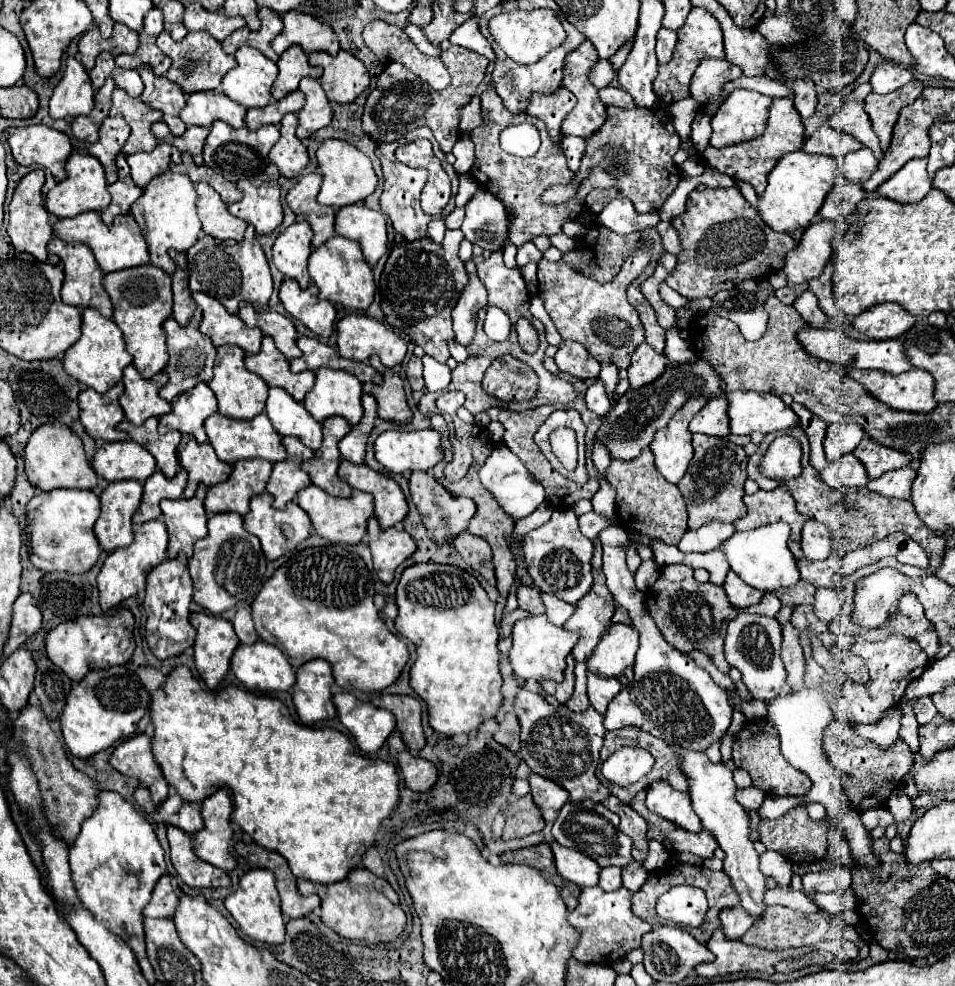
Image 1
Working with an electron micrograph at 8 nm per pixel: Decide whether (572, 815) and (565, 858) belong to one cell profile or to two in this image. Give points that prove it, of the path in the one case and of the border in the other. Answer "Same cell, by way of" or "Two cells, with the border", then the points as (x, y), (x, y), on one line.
Two cells, with the border (553, 840), (556, 840), (560, 845), (564, 845), (564, 847), (576, 849), (576, 851), (584, 853), (601, 868)

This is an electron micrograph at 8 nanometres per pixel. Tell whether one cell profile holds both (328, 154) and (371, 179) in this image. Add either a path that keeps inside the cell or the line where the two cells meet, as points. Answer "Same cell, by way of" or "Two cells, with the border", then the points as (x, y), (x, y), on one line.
Same cell, by way of (349, 168)

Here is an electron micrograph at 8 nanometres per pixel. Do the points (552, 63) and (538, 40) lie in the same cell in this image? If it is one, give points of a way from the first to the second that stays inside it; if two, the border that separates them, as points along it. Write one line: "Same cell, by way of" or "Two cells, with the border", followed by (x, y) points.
Two cells, with the border (500, 47), (516, 63), (525, 65), (539, 61), (552, 49), (564, 43), (566, 32), (557, 14)

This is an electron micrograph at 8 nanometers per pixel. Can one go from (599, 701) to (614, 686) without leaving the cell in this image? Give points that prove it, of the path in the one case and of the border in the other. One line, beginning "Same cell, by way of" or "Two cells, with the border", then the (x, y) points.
Same cell, by way of (597, 695)

